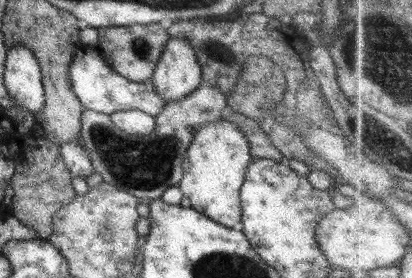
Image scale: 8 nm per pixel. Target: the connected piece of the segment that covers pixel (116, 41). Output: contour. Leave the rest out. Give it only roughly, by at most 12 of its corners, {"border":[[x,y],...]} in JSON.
{"border":[[160,23],[101,27],[107,64],[151,79],[170,39]]}

